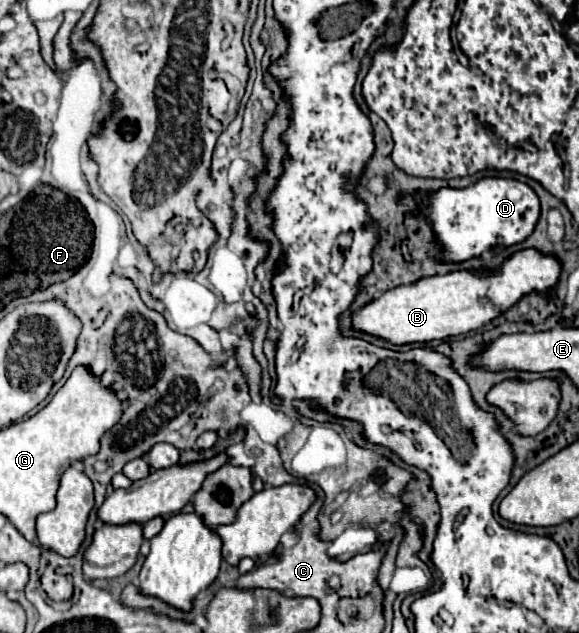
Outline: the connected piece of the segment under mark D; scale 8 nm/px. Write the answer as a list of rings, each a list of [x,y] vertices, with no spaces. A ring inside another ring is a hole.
[[[482,177],[474,185],[464,189],[440,187],[438,191],[426,193],[416,191],[416,209],[408,211],[412,217],[422,215],[430,221],[436,243],[442,245],[440,261],[462,263],[472,257],[480,257],[484,251],[494,247],[512,247],[528,239],[540,217],[538,195],[516,179]]]

